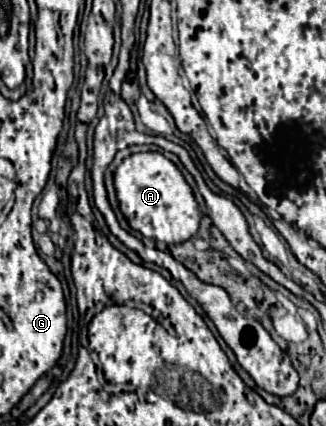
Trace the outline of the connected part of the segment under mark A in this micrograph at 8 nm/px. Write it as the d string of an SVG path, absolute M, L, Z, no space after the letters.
M134 153L128 155L114 171L114 187L120 203L120 211L128 225L158 243L184 243L198 233L200 209L190 185L180 169L162 153Z

